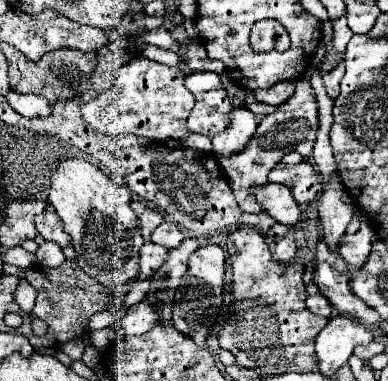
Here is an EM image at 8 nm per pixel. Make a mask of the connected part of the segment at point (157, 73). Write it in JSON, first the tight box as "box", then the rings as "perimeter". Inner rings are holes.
{"box":[79,55,211,153],"perimeter":[[[135,55],[117,71],[117,81],[107,91],[99,93],[89,103],[79,105],[83,119],[97,131],[109,135],[131,133],[139,137],[147,137],[151,141],[165,141],[167,137],[175,137],[181,141],[185,149],[195,149],[209,153],[211,139],[189,133],[187,117],[195,105],[193,93],[185,87],[185,73],[175,67],[167,67],[163,63],[151,61],[143,55]]]}

